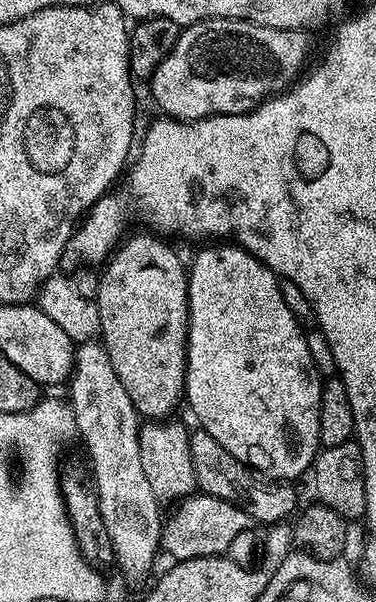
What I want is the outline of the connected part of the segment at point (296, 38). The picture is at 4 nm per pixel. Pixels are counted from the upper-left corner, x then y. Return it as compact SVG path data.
M242 19L190 23L178 34L169 56L155 69L151 80L153 99L166 116L182 121L252 111L298 78L309 51L307 36L305 31L271 29Z

